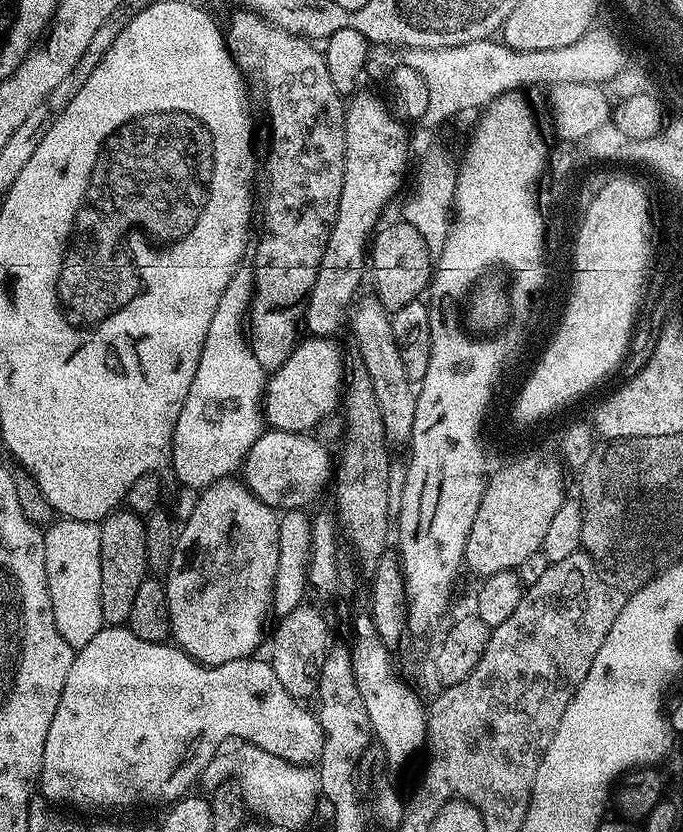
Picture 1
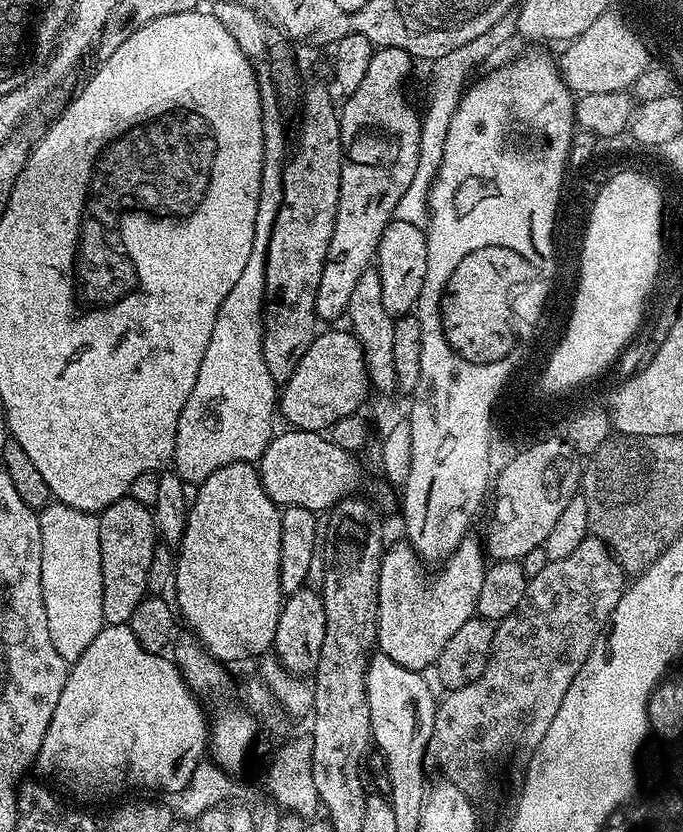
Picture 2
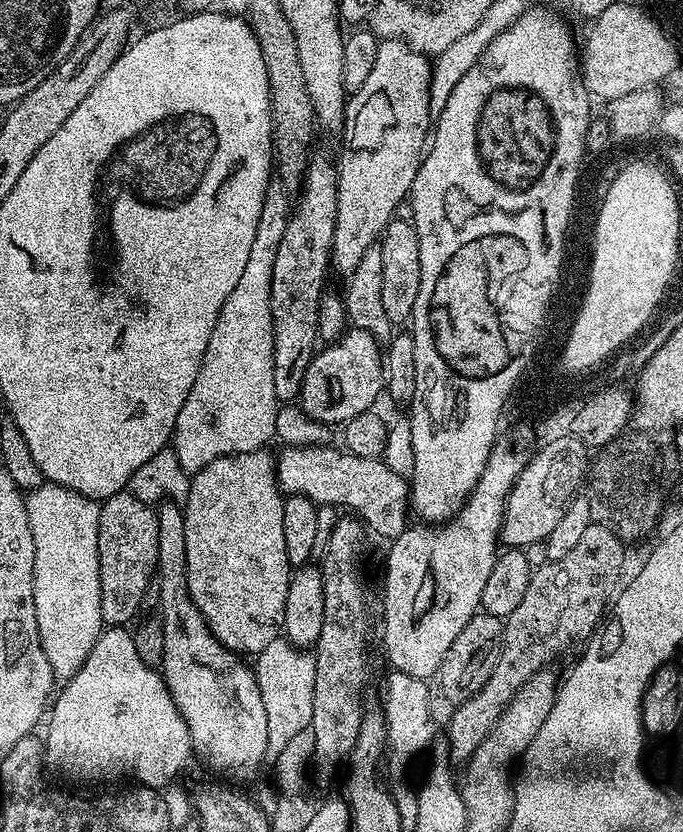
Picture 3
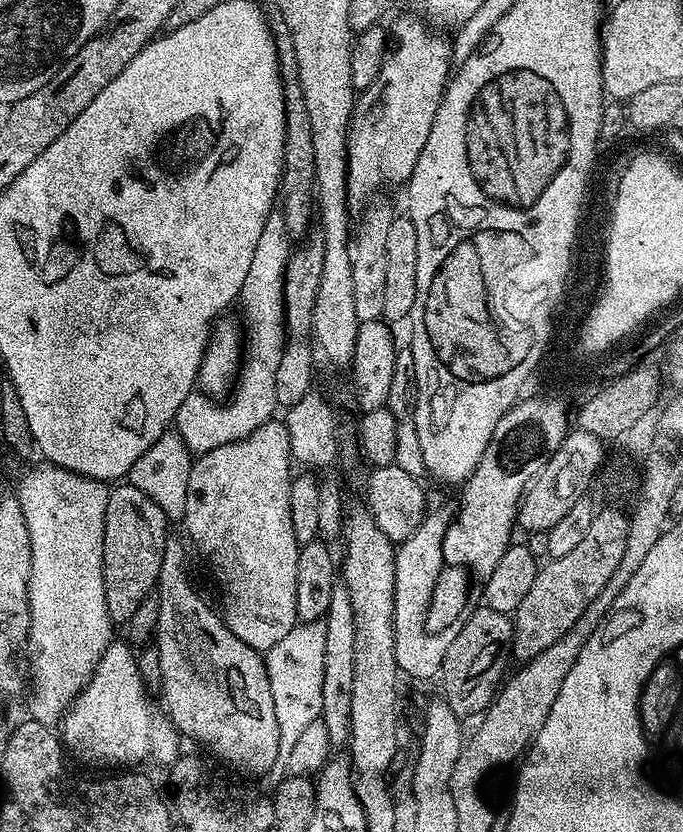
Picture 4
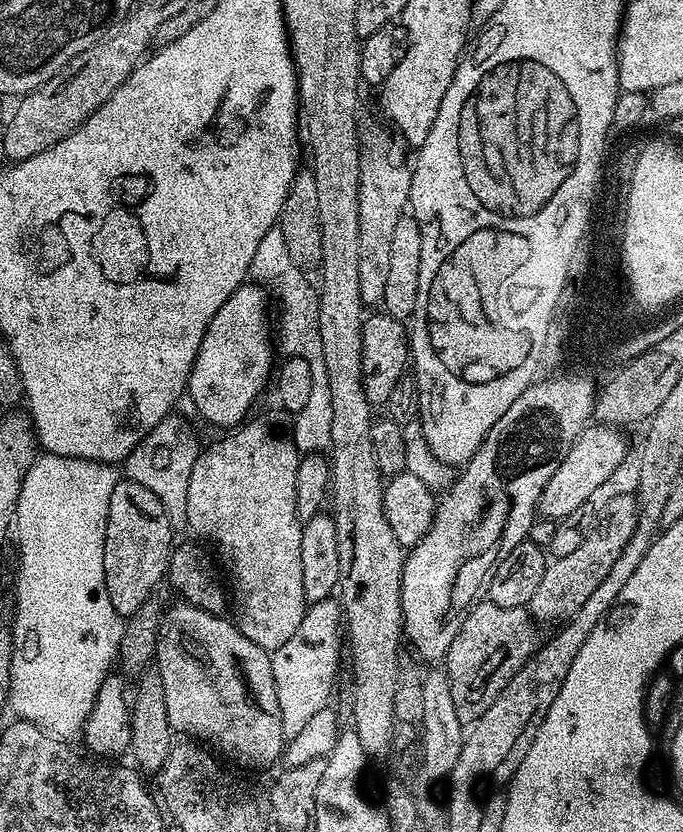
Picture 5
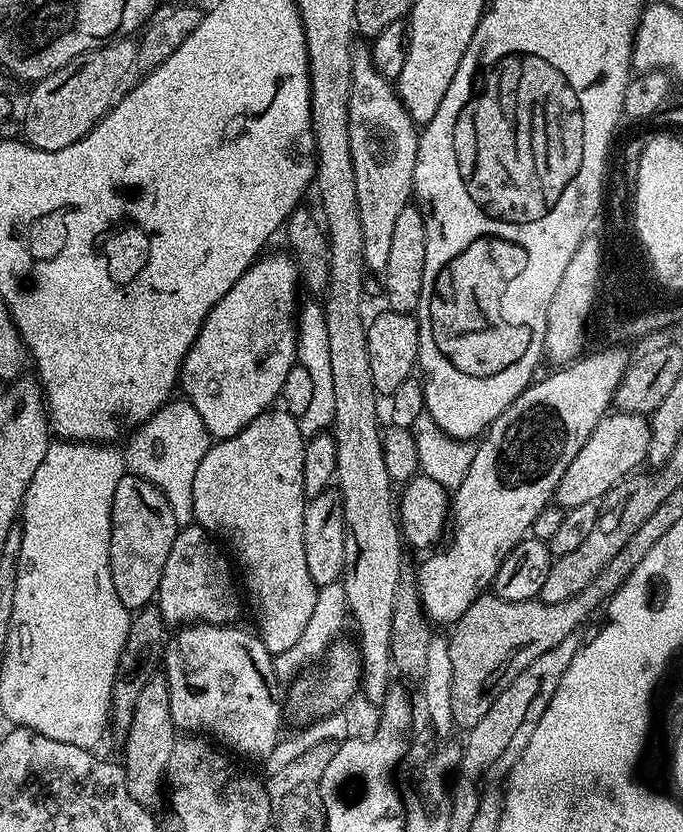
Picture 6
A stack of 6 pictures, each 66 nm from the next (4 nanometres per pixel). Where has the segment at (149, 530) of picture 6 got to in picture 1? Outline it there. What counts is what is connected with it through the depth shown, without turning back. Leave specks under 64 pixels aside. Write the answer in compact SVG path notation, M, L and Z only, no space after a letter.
M131 510L111 512L99 521L100 569L102 570L102 618L105 625L124 626L130 618L130 606L138 594L138 586L148 576L145 521Z

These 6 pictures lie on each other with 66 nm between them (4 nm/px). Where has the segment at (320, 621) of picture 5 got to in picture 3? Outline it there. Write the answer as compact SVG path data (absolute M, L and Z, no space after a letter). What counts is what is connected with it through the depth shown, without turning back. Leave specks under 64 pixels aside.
M279 636L270 642L265 650L257 653L255 660L256 680L268 718L266 760L274 764L289 742L300 732L311 727L316 659L289 644L285 637Z

